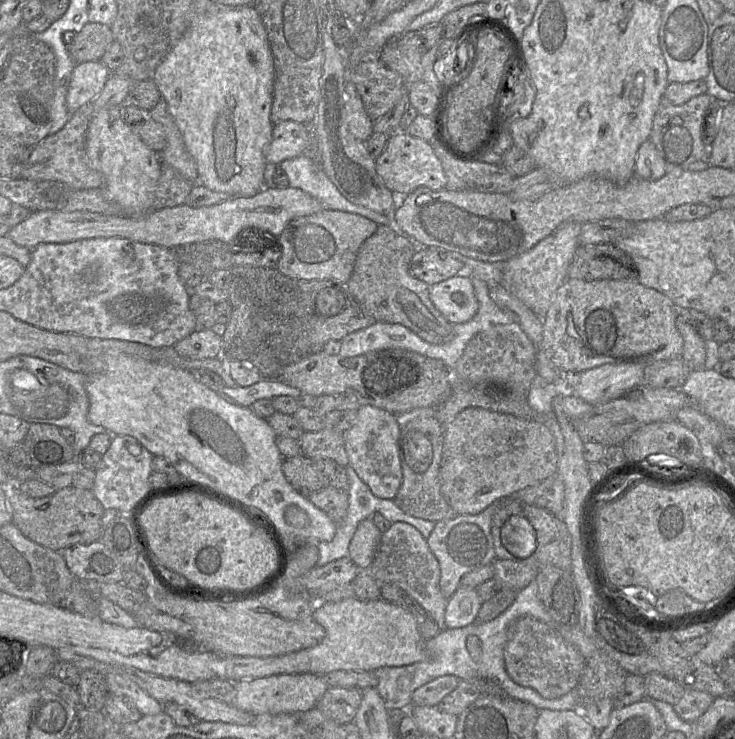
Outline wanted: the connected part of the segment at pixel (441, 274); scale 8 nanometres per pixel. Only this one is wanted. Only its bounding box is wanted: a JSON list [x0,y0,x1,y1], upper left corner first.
[409,248,464,286]

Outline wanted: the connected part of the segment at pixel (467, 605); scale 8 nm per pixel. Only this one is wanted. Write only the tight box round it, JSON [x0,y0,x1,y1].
[444,586,482,628]

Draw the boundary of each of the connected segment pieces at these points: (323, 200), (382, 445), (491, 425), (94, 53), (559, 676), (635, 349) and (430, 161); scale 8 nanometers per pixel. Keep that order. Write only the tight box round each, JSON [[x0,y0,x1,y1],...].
[[279,154,403,234],[343,404,402,500],[441,408,557,515],[66,23,113,64],[504,616,586,699],[536,279,683,373],[375,131,447,196]]

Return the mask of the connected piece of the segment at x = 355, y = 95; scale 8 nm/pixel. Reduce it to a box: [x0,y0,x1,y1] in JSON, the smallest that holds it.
[344,80,373,142]

